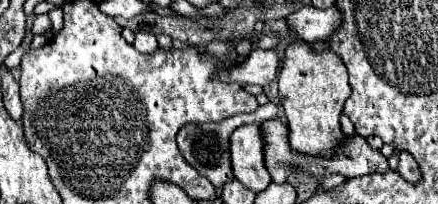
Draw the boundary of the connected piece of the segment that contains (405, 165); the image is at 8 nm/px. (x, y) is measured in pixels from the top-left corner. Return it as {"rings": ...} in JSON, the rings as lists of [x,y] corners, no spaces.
{"rings":[[[401,151],[399,153],[399,167],[397,167],[397,173],[405,179],[405,181],[409,181],[409,183],[415,183],[415,181],[419,181],[419,177],[421,177],[421,173],[419,173],[419,165],[417,165],[417,161],[413,159],[413,155],[409,155],[407,151]]]}

